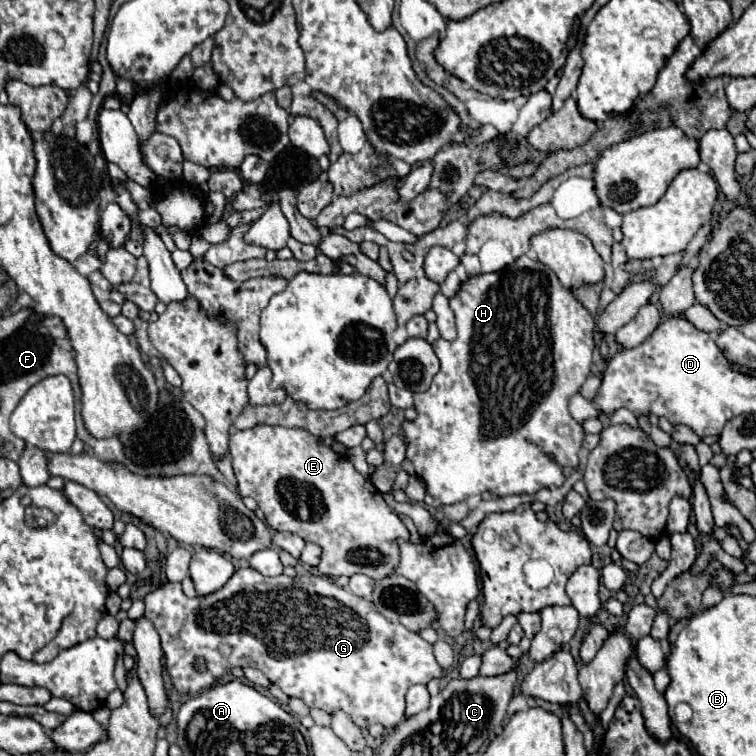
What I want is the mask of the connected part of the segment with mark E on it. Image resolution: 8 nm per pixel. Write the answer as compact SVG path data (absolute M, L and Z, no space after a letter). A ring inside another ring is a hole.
M257 424L249 430L233 430L229 454L233 458L233 470L239 482L241 496L253 496L257 500L267 524L273 530L289 530L301 536L305 542L313 542L323 548L327 566L319 566L321 574L327 574L331 578L353 574L385 578L393 574L399 560L395 540L409 538L409 532L399 516L387 506L377 488L353 468L347 456L333 452L309 430L267 424Z

